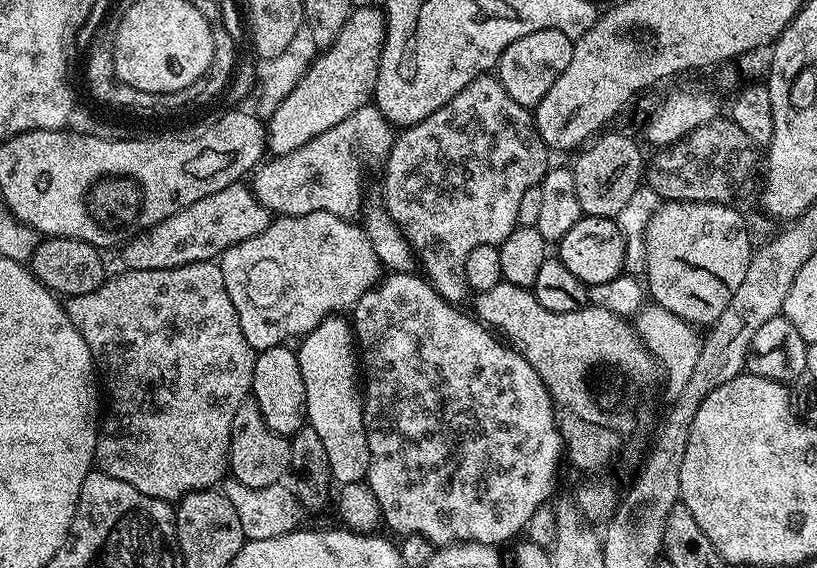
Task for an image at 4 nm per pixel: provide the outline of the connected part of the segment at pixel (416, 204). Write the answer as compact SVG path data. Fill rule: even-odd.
M485 74L483 76L478 77L477 80L474 82L470 82L470 86L466 86L462 91L457 94L454 98L450 98L450 102L446 102L446 106L442 106L438 110L434 110L434 114L430 114L425 118L422 122L418 122L417 124L405 127L403 129L404 132L395 137L392 141L392 153L388 155L388 162L384 165L382 169L382 175L384 175L384 208L388 211L388 216L390 219L393 220L394 223L400 227L400 232L402 235L408 239L408 244L410 247L416 251L415 259L418 261L420 259L420 264L424 269L422 269L423 275L426 277L429 284L432 285L433 290L437 292L438 295L441 296L443 300L447 300L449 302L461 302L460 300L464 300L467 298L469 299L470 296L470 289L468 283L466 282L466 270L464 269L464 263L466 262L466 257L470 255L470 250L474 250L474 246L486 246L487 244L495 244L497 246L500 245L506 238L510 238L510 234L515 228L518 226L516 223L516 219L518 218L518 205L522 197L526 194L526 190L530 190L531 188L537 187L540 181L543 180L545 174L548 173L550 167L550 161L548 161L548 156L550 157L550 150L544 145L542 142L542 138L538 134L538 130L536 129L534 123L534 116L531 111L527 108L523 108L518 102L514 102L514 98L510 98L510 94L506 94L506 90L502 85L500 85L499 79L495 75L492 74Z

